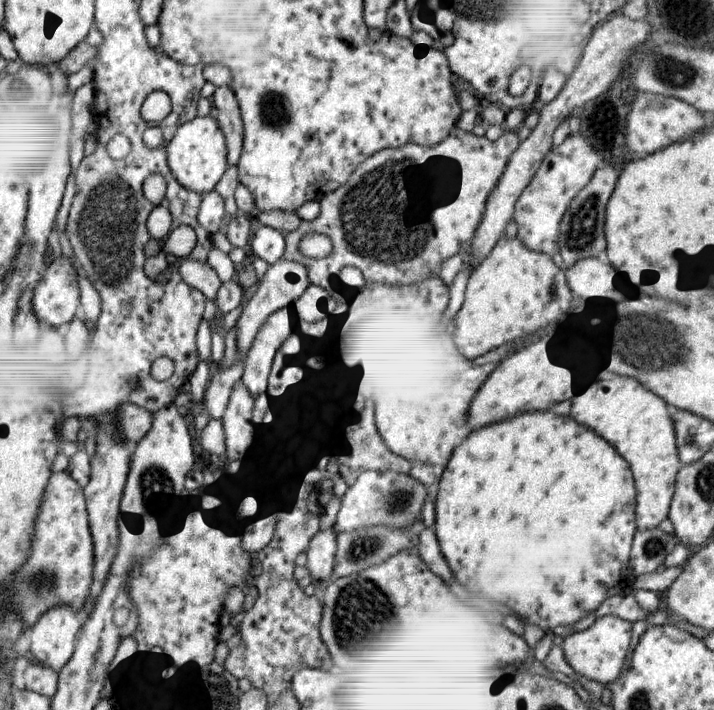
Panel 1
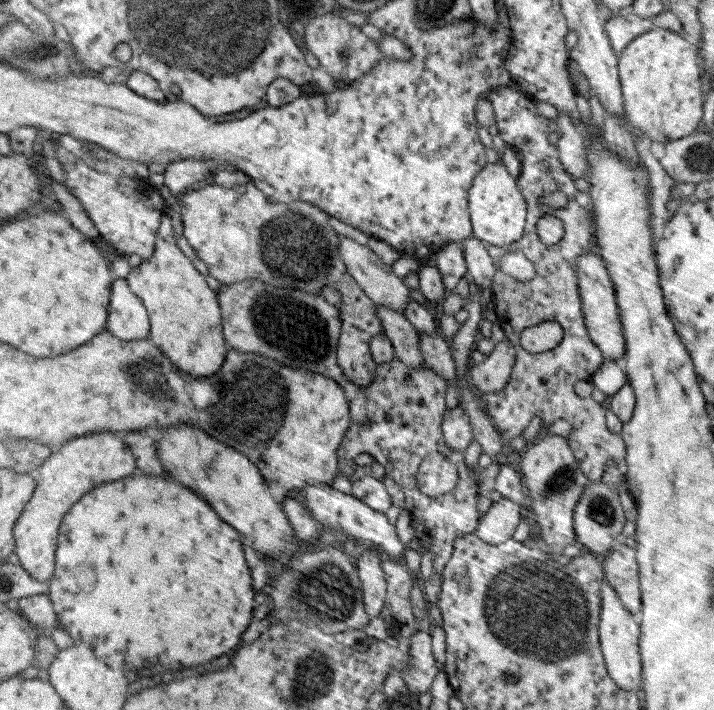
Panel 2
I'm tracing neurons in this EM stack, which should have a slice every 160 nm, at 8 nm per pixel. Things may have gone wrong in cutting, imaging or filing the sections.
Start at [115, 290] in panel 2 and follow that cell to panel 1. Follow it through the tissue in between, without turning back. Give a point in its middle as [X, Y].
[593, 282]

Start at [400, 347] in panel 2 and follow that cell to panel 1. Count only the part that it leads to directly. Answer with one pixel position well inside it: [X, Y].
[255, 370]

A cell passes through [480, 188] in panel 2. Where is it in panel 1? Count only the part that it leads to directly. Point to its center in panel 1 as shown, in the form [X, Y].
[195, 156]

